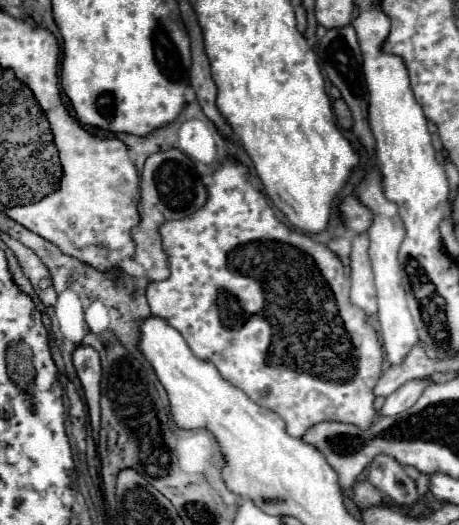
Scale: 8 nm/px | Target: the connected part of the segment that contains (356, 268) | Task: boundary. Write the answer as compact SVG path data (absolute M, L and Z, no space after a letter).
M357 234L353 238L353 252L351 252L351 302L357 308L361 308L367 316L375 316L377 298L367 250L369 250L367 234Z

